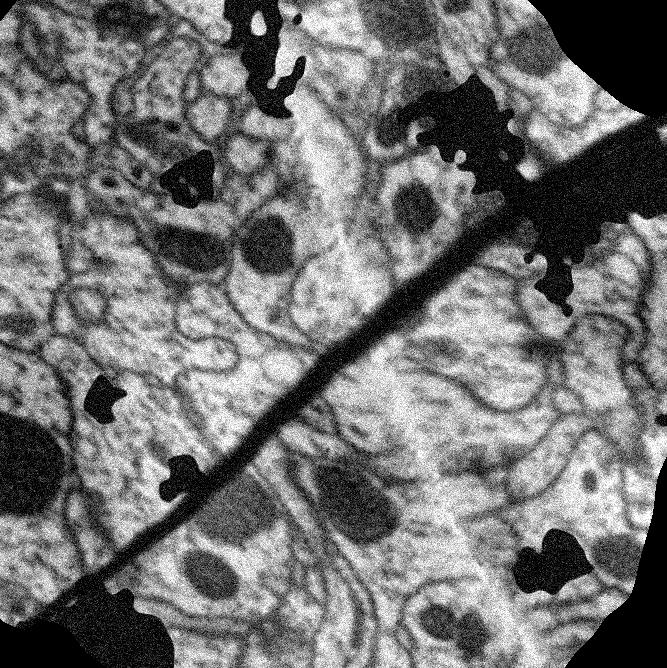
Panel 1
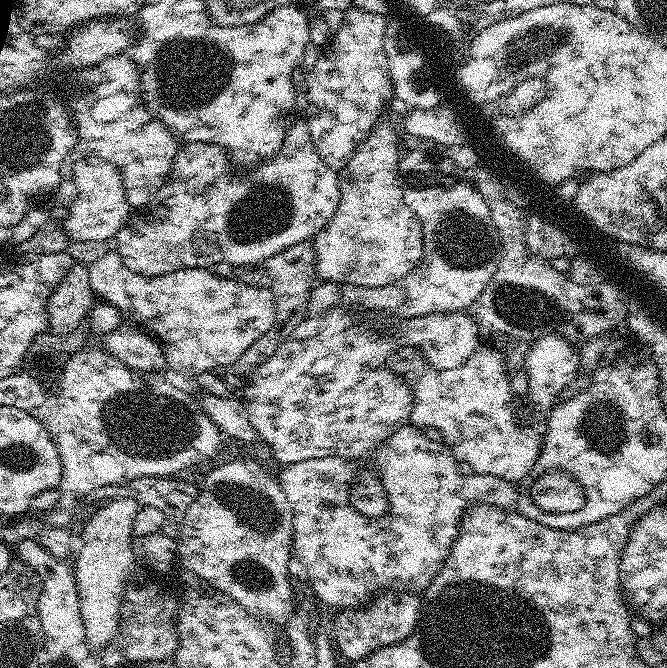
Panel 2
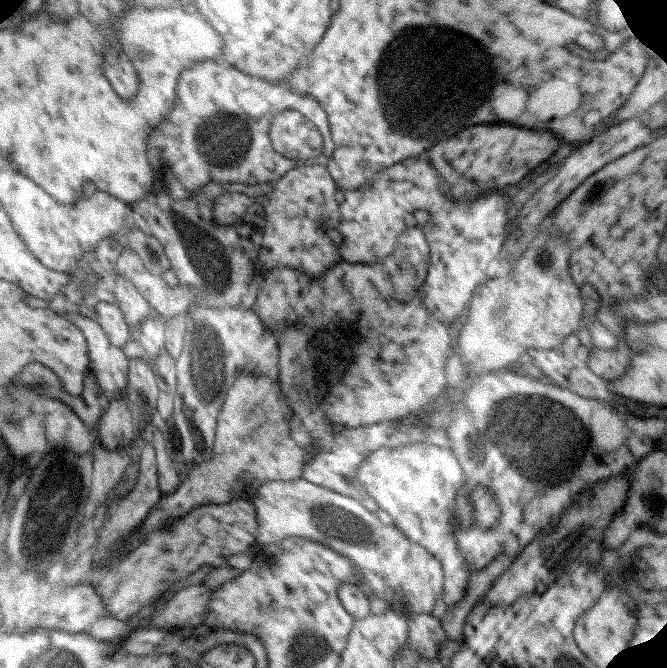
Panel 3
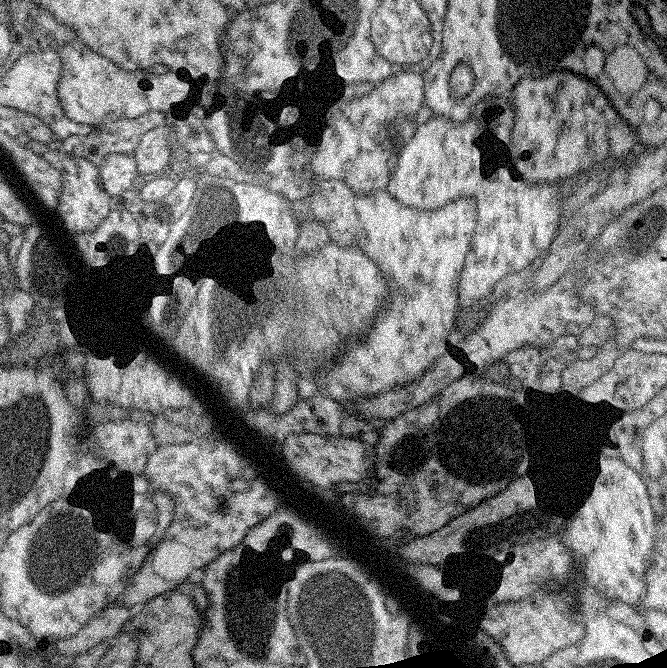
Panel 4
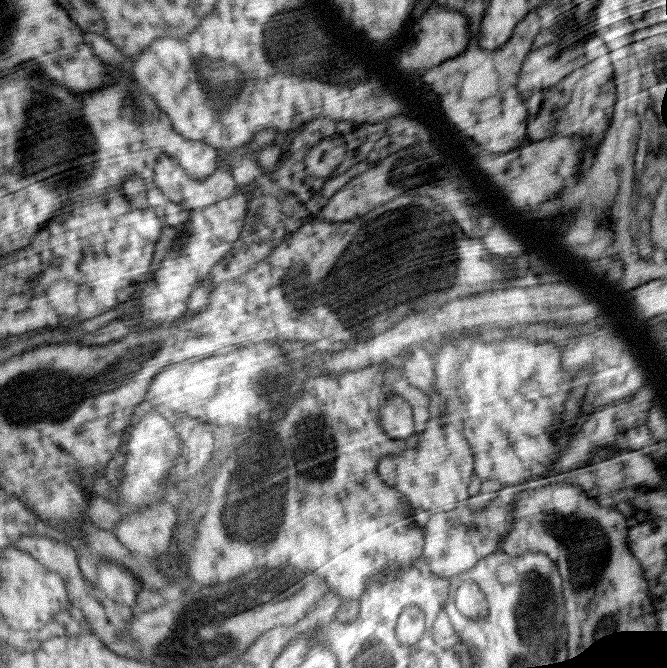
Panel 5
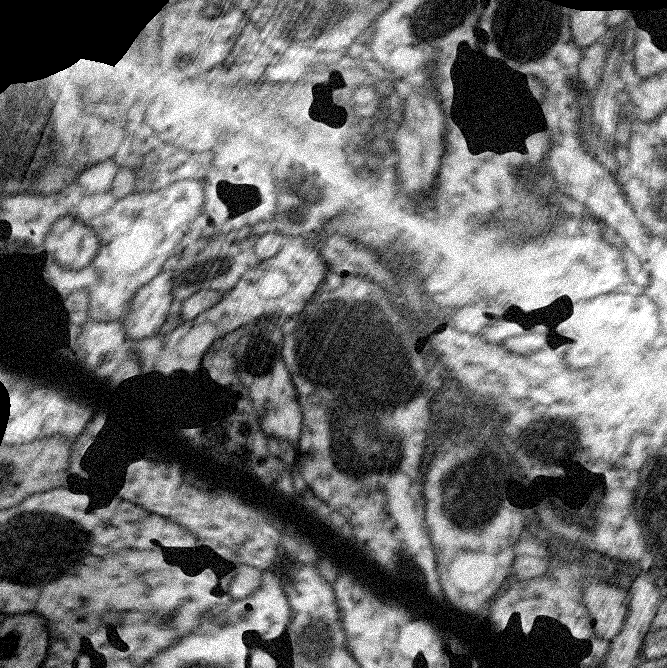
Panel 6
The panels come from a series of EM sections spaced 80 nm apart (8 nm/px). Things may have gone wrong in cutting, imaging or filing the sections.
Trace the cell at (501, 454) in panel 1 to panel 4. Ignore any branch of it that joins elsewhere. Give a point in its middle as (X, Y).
(320, 461)

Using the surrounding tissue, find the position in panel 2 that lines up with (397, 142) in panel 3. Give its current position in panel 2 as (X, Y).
(459, 571)

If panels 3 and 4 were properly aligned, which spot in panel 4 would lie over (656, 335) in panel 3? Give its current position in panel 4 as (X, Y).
(647, 358)

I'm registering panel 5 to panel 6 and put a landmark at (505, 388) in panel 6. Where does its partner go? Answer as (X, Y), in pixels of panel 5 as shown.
(357, 411)

